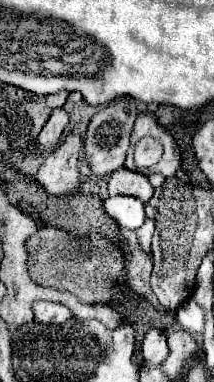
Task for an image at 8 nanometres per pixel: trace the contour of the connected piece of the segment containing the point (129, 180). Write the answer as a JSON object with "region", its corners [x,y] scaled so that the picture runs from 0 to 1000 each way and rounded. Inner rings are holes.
{"region":[[[556,442],[519,453],[509,469],[509,510],[612,510],[687,531],[715,510],[715,490],[668,453]]]}

